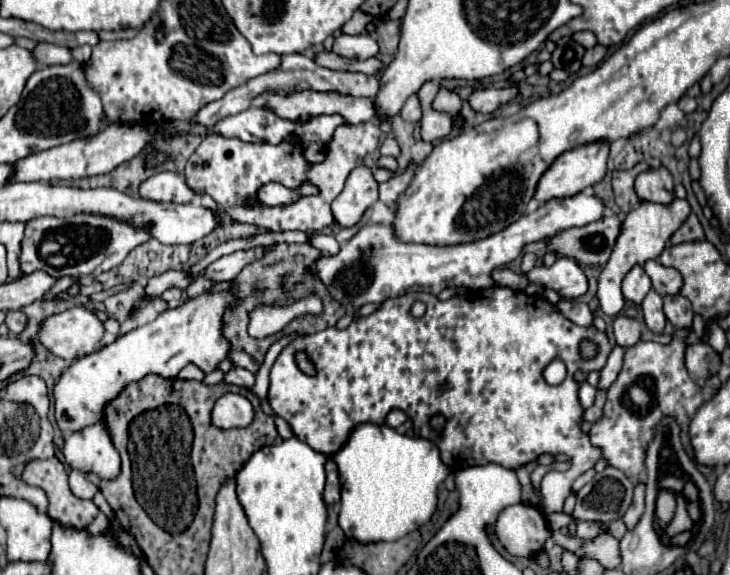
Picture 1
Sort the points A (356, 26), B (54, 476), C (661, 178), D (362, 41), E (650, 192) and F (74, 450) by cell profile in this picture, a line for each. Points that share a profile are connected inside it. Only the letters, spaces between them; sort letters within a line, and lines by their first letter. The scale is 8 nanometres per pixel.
A
B
C E
D
F

